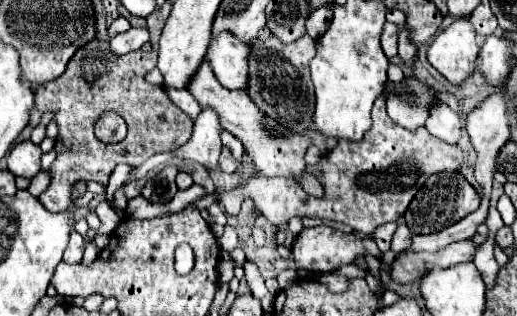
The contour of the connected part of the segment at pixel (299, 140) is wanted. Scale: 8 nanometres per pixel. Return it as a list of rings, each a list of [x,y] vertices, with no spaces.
[[[204,58],[202,64],[198,66],[198,70],[194,72],[194,76],[190,78],[190,84],[186,84],[186,90],[196,98],[196,102],[202,108],[212,108],[218,114],[220,126],[228,132],[232,132],[234,136],[238,136],[238,140],[242,140],[246,152],[252,156],[258,174],[260,176],[294,176],[296,180],[300,180],[300,184],[306,188],[306,192],[310,192],[312,196],[322,196],[322,186],[318,186],[318,180],[314,176],[306,176],[304,168],[304,152],[308,146],[317,146],[323,153],[332,150],[338,143],[337,139],[326,139],[322,134],[314,130],[308,130],[306,134],[294,134],[294,132],[286,132],[286,136],[270,136],[262,124],[264,114],[258,110],[258,106],[250,100],[250,96],[242,90],[228,90],[224,88],[214,70],[210,68],[208,60]]]

